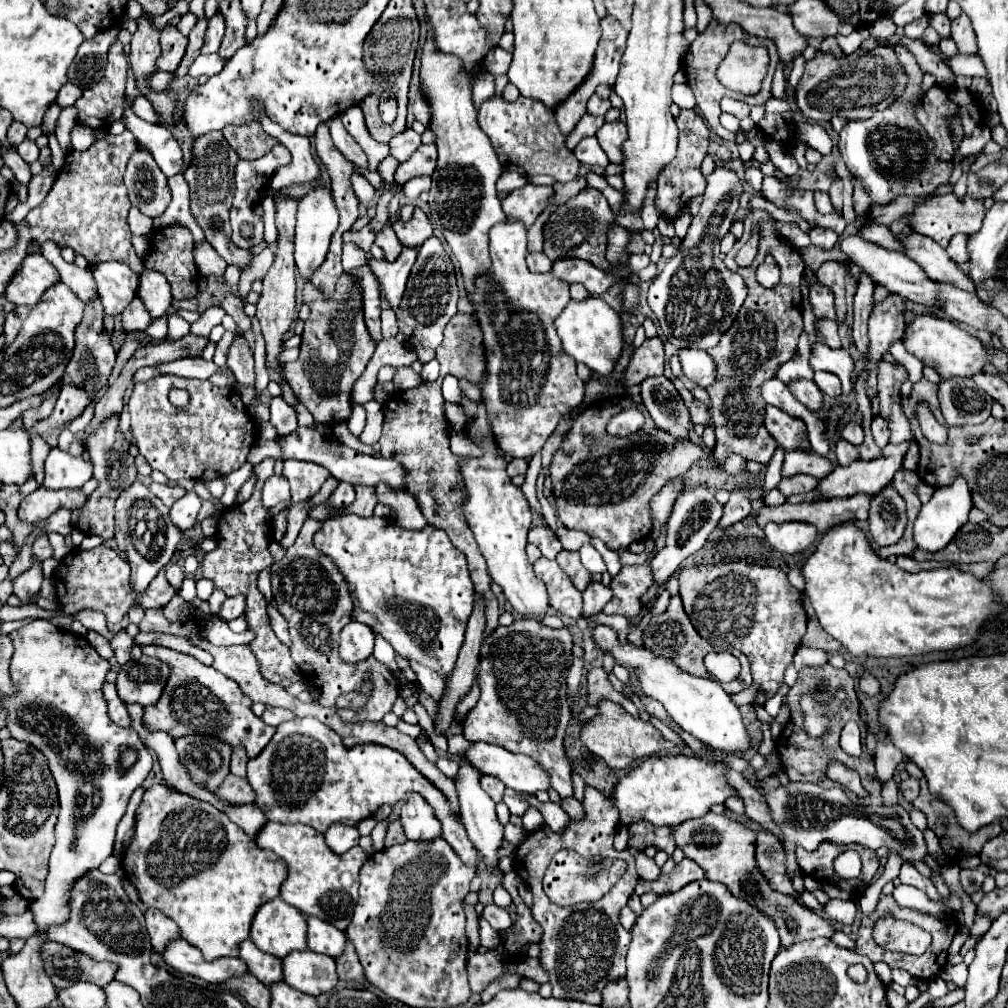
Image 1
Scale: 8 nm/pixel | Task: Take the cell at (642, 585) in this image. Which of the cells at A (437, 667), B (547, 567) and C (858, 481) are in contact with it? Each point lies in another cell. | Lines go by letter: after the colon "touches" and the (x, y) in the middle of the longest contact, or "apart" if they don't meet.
A: apart
B: apart
C: apart

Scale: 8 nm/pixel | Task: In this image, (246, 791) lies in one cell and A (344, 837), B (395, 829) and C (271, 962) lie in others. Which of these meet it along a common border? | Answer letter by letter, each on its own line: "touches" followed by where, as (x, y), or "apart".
A: apart
B: apart
C: apart

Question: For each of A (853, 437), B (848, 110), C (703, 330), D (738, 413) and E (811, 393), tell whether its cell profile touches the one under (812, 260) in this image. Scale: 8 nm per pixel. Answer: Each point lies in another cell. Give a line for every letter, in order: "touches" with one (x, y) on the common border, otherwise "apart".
A: apart
B: apart
C: apart
D: touches (803, 261)
E: apart

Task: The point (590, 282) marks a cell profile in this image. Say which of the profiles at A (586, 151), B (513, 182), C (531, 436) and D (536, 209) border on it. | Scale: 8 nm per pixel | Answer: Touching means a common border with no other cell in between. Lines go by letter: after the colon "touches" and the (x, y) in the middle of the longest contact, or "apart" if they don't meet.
A: apart
B: apart
C: touches (559, 278)
D: apart

